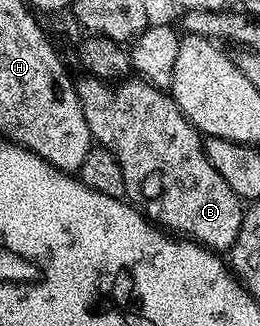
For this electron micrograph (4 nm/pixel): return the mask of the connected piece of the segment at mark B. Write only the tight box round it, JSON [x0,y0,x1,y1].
[74,76,244,252]

